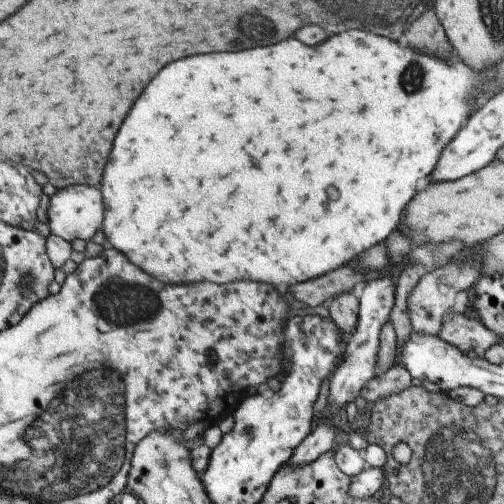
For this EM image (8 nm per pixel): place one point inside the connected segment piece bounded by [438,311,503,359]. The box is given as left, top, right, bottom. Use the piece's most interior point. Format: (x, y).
(458, 329)

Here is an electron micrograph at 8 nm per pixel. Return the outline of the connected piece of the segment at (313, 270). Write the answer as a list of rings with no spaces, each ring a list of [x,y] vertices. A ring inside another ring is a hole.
[[[358,30],[330,36],[324,44],[312,48],[304,46],[296,38],[286,38],[266,48],[182,58],[174,64],[168,64],[160,74],[156,74],[156,78],[152,78],[138,102],[132,106],[114,140],[110,160],[98,186],[104,202],[104,218],[100,230],[112,248],[128,254],[128,258],[132,258],[136,266],[148,270],[148,274],[168,284],[202,280],[222,284],[248,278],[268,282],[268,285],[274,284],[276,289],[286,290],[300,282],[334,272],[386,241],[399,226],[404,208],[432,174],[448,142],[482,106],[478,104],[476,94],[488,80],[496,78],[496,68],[497,66],[492,66],[484,72],[478,72],[468,68],[455,54],[446,62],[434,56],[430,58],[410,47],[402,48],[398,42],[392,42],[388,38],[362,34]],[[358,40],[370,46],[370,50],[360,48],[360,60]]]

